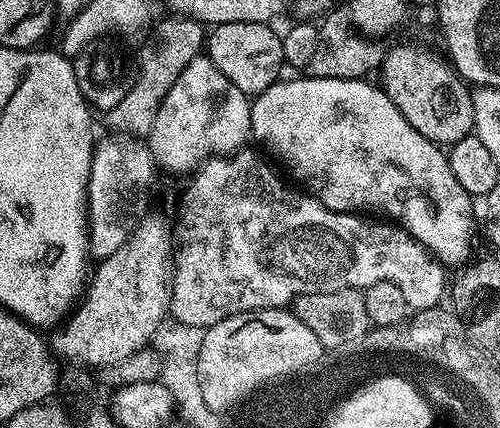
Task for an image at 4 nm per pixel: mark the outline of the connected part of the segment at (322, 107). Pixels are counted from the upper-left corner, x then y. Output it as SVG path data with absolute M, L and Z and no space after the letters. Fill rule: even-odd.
M306 75L304 79L282 79L276 84L272 84L267 90L260 92L259 95L252 97L249 106L251 110L252 139L254 141L257 139L266 148L264 151L278 165L280 165L279 163L286 164L289 167L290 174L298 180L296 183L302 189L308 190L323 206L327 206L336 212L351 212L354 214L362 211L360 209L361 204L366 204L369 208L378 208L379 211L386 212L389 215L386 217L390 221L396 222L409 235L414 236L433 257L441 261L442 265L450 266L449 264L461 263L461 265L464 265L470 259L470 257L468 258L469 247L473 244L473 228L475 232L475 200L474 197L469 195L467 190L463 190L463 186L459 186L459 178L455 178L455 174L451 174L448 155L438 145L432 144L427 138L423 138L423 134L419 134L419 130L415 130L415 126L411 126L411 122L407 122L407 118L403 118L403 114L399 114L395 102L391 102L391 98L387 98L384 88L369 86L363 79L340 80L339 78L319 78L318 76L310 75Z

